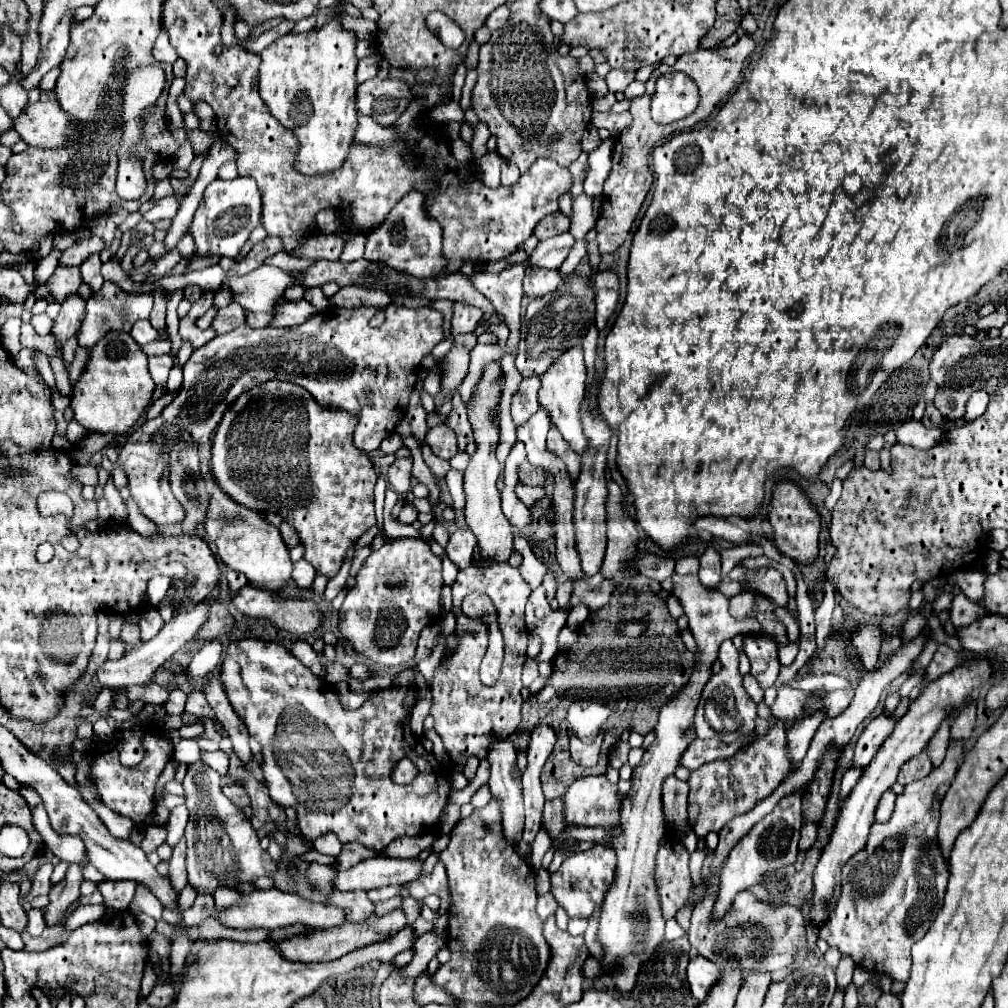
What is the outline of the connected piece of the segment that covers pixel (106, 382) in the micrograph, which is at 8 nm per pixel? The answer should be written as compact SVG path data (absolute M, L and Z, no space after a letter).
M108 333L92 347L92 359L74 387L74 419L88 431L102 435L124 435L150 405L154 381L148 373L148 359L130 333Z

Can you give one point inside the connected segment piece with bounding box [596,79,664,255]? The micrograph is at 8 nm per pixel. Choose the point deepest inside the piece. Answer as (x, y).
(630, 180)

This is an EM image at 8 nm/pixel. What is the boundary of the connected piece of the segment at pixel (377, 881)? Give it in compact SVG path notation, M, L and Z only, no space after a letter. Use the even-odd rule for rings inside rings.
M372 857L354 865L348 871L338 871L334 883L340 891L354 889L380 889L386 885L404 885L418 879L424 861L412 859L392 859L392 857Z

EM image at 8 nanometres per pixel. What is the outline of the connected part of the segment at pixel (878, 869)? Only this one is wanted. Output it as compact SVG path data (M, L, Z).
M952 741L948 753L940 767L934 767L928 777L906 785L904 793L898 795L892 817L886 823L874 823L868 835L868 843L858 851L842 871L842 895L830 911L828 921L820 927L818 937L828 945L838 947L844 955L852 955L856 967L872 973L886 973L896 981L906 983L910 979L910 947L918 941L932 923L936 911L942 907L942 895L946 891L948 867L946 859L938 847L938 819L940 819L940 799L936 797L938 787L954 779L956 769L962 761L962 741Z

